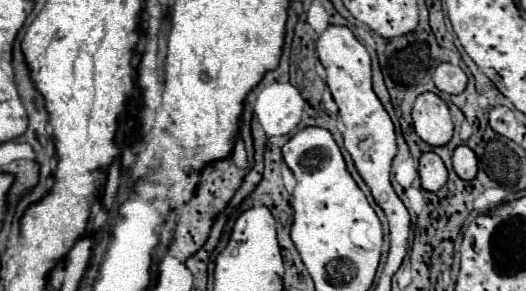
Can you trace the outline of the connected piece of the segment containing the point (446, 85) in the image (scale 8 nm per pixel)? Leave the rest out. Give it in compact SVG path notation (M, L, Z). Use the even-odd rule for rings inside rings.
M439 63L433 73L433 81L439 91L459 95L467 85L467 75L461 67L455 67L451 63Z

